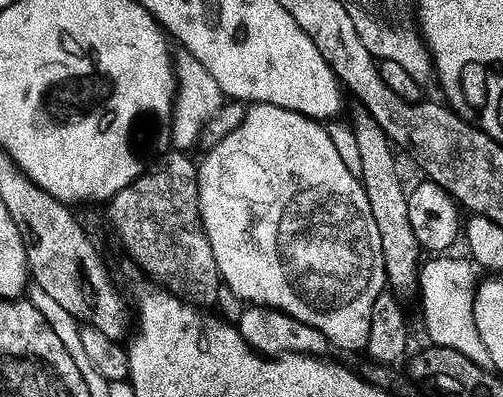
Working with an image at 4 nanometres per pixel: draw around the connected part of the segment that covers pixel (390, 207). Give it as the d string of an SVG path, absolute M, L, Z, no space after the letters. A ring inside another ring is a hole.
M361 105L355 106L355 111L348 118L348 125L354 131L356 146L360 152L360 178L368 197L368 209L372 209L376 229L380 229L380 249L384 257L386 281L394 295L404 297L419 286L420 248L416 235L412 233L412 225L408 222L408 191L405 186L402 188L402 175L394 160L395 148L384 129L376 125L376 121Z

